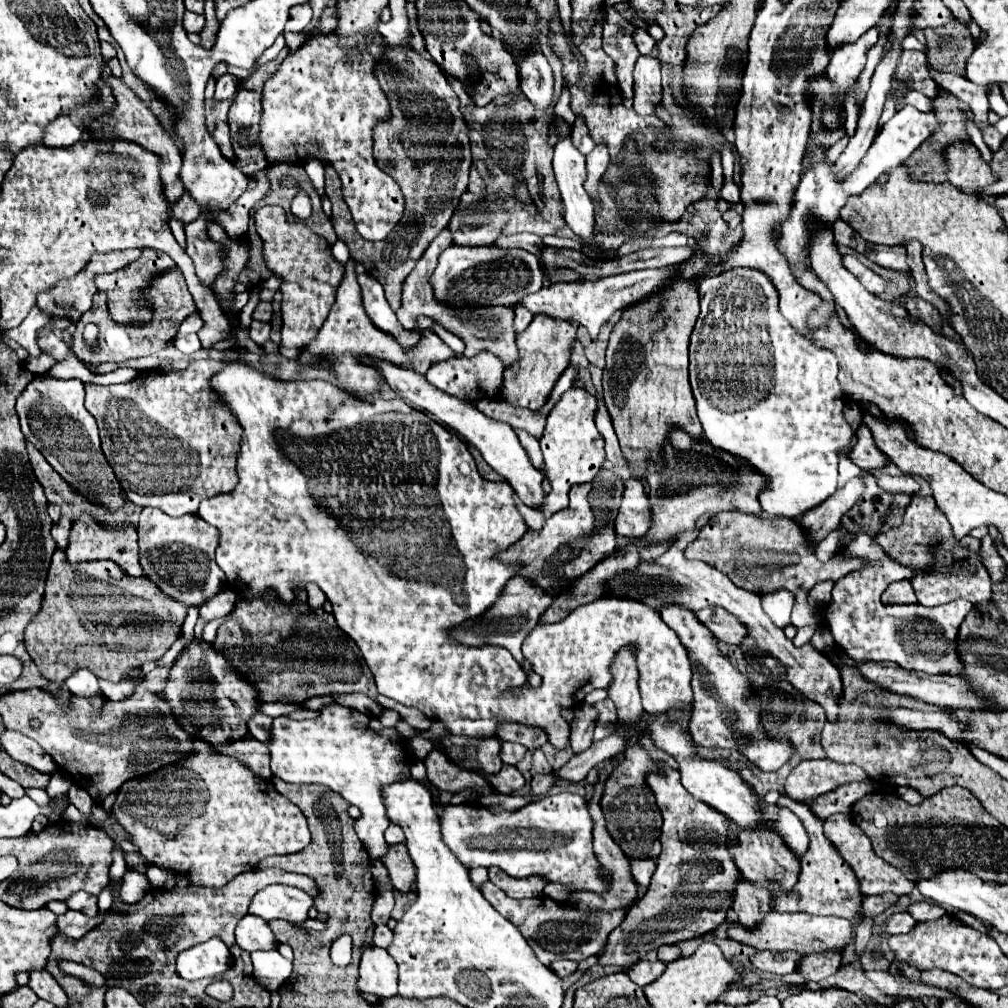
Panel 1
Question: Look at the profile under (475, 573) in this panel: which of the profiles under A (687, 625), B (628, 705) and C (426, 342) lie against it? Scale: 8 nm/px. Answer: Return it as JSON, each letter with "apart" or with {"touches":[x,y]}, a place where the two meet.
{"A":{"touches":[686,650]},"B":{"touches":[637,671]},"C":{"touches":[351,394]}}

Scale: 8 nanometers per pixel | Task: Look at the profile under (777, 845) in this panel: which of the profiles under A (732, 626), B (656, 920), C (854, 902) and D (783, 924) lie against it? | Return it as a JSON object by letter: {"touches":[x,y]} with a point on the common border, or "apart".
{"A":"apart","B":{"touches":[732,859]},"C":{"touches":[793,884]},"D":"apart"}

